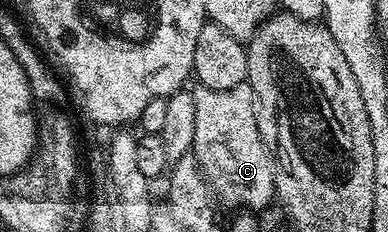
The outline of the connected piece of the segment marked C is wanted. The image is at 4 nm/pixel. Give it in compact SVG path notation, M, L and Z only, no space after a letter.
M197 84L195 88L191 90L194 99L194 143L191 154L204 170L204 178L212 186L213 194L221 202L224 200L228 205L236 205L232 207L243 207L248 211L261 211L268 204L273 204L276 166L268 144L258 131L256 96L252 88L214 91L202 84Z

